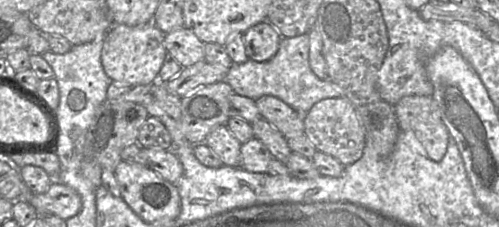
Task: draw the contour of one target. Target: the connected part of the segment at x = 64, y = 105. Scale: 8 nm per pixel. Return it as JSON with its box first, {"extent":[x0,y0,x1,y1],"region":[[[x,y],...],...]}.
{"extent":[39,36,113,183],"region":[[[97,36],[92,42],[74,45],[65,54],[44,52],[39,54],[53,69],[59,87],[59,104],[56,108],[60,136],[55,154],[60,160],[64,180],[69,183],[72,176],[81,176],[81,162],[88,129],[97,109],[107,100],[108,87],[113,83],[105,73],[101,62],[104,36]]]}

